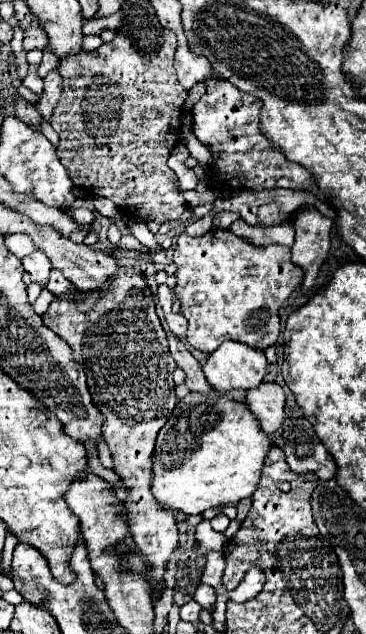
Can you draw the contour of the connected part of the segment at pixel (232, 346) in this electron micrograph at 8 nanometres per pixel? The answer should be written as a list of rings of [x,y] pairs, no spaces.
[[[224,341],[214,353],[208,355],[202,369],[208,383],[216,391],[246,391],[260,385],[266,375],[268,361],[262,349],[252,349],[240,341]]]

